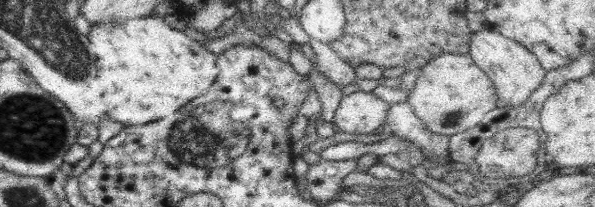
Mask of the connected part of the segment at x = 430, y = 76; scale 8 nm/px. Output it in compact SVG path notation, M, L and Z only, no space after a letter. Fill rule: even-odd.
M441 54L426 63L418 71L415 89L409 94L408 102L414 114L434 134L447 137L474 128L491 110L498 106L495 86L491 79L479 70L471 56Z

